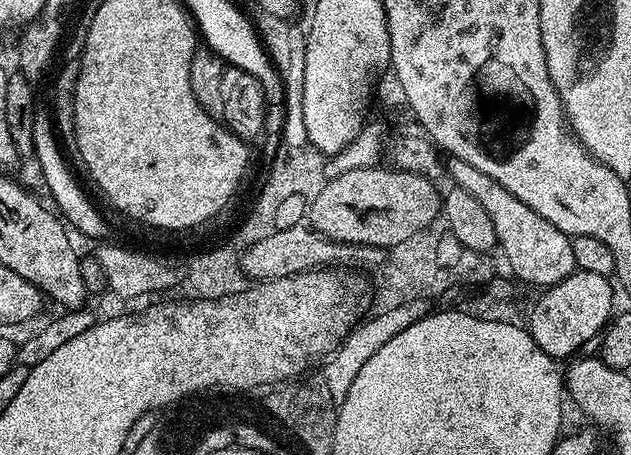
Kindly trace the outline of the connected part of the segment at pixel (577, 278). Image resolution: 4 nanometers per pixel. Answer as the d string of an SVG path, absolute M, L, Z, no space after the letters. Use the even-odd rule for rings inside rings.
M577 270L570 273L562 282L543 289L539 293L540 301L532 308L532 321L528 320L526 324L534 342L538 342L538 346L547 356L575 357L575 352L592 339L593 343L609 323L614 312L612 288L614 292L614 284L609 277Z

